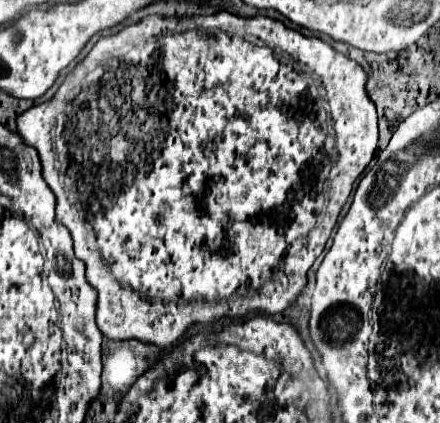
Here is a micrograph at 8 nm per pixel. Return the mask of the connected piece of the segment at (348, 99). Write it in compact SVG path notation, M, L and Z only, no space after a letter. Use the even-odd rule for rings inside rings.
M220 12L216 16L204 18L208 18L206 24L212 28L182 28L182 24L174 24L174 18L164 20L153 15L123 28L117 34L102 37L96 42L92 52L74 68L74 72L66 78L66 82L59 87L52 99L46 104L30 108L18 118L18 134L24 138L26 144L38 150L42 160L42 176L58 200L56 204L58 220L70 230L74 240L74 252L86 264L86 280L98 292L96 322L100 332L110 340L136 338L140 342L156 344L158 348L166 350L176 340L180 340L186 328L194 322L212 324L222 316L240 318L250 312L276 314L286 310L296 300L300 290L306 286L308 268L318 258L318 254L322 254L332 234L332 228L336 226L338 214L352 190L354 180L370 164L378 144L378 120L374 120L376 106L372 104L364 88L368 76L354 60L346 58L344 54L338 54L320 38L306 38L300 32L286 28L284 24L272 24L270 18L266 16L236 18L226 12ZM178 36L184 36L182 56L178 56ZM254 40L262 40L262 44L276 46L288 56L280 56L272 52L268 46L258 46L254 44ZM302 64L309 68L308 71L312 76L304 70ZM312 77L326 88L326 96L322 99L326 101L326 114L322 117L316 112L318 92ZM328 133L336 135L334 146L328 144L332 142L328 141ZM302 248L308 250L308 256L306 254L302 256Z

